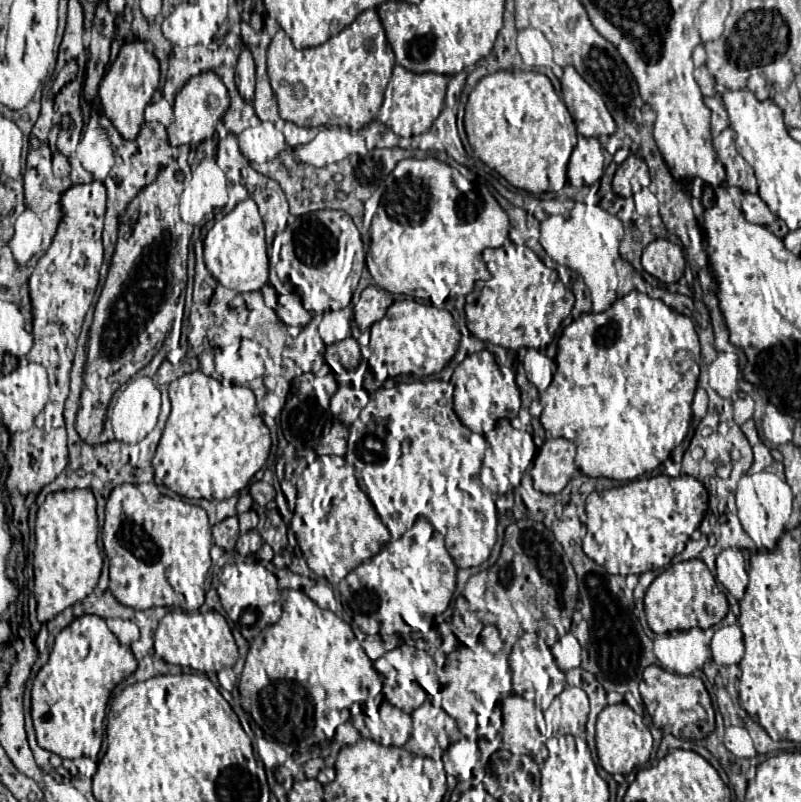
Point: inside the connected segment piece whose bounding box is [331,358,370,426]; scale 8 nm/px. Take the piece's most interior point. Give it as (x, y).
(349, 400)

